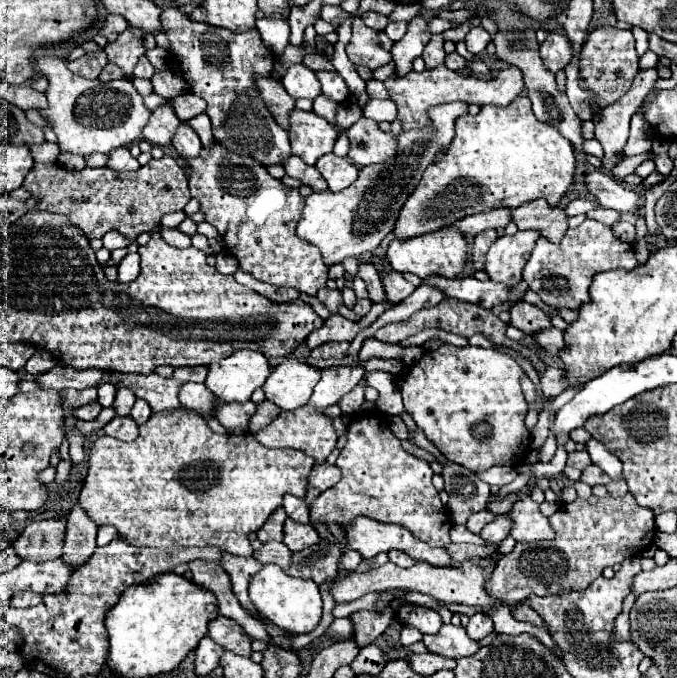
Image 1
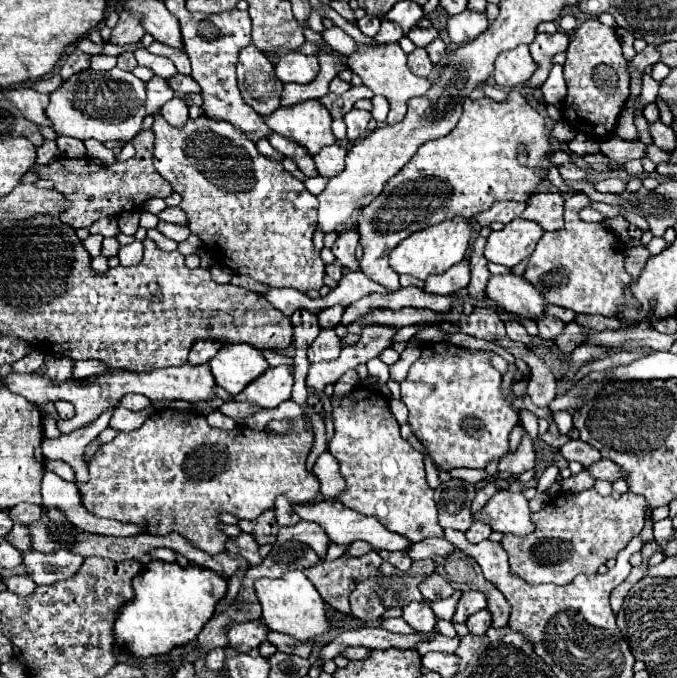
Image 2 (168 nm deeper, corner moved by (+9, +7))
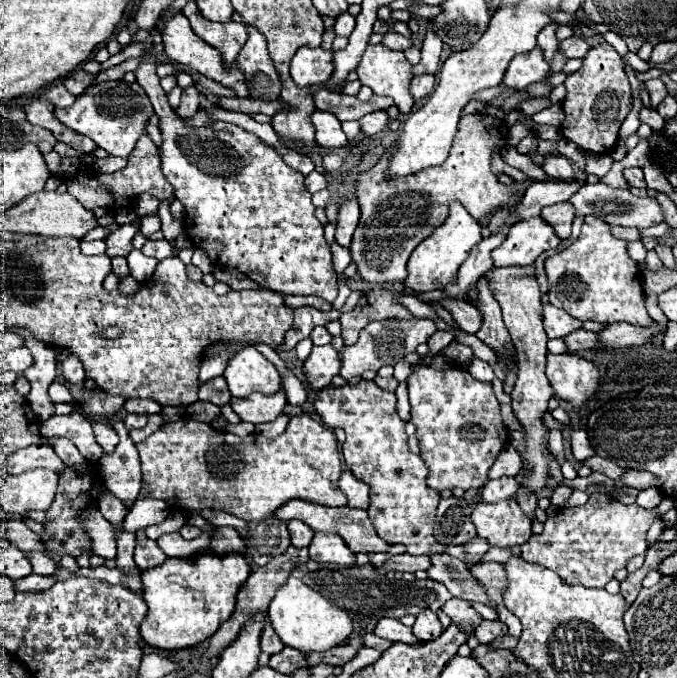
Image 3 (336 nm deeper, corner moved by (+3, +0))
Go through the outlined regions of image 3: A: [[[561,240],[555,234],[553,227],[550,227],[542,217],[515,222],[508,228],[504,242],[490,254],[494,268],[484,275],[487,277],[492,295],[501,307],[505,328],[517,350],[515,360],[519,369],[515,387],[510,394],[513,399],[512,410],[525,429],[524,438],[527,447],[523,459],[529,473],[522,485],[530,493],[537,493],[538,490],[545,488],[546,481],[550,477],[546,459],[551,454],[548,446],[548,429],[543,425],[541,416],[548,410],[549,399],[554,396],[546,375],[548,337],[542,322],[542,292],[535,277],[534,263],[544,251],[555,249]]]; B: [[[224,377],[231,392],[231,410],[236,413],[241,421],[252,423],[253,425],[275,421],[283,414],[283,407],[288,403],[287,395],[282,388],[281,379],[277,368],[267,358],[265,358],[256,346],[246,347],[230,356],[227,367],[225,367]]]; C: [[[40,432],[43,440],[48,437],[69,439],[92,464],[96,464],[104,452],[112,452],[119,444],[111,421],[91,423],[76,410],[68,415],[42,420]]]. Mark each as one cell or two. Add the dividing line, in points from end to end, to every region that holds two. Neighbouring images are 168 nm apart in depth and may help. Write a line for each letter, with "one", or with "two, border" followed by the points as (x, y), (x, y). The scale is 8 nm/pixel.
A: two, border (533, 265), (500, 266), (494, 268)
B: two, border (281, 389), (270, 394), (254, 391), (245, 397), (232, 397)
C: two, border (92, 423), (95, 440), (103, 452)

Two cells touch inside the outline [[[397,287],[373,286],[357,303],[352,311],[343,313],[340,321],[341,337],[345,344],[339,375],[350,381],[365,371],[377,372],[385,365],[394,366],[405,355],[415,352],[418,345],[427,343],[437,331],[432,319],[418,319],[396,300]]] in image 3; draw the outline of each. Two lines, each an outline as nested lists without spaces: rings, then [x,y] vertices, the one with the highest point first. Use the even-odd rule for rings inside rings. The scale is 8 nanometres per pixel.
[[[373,286],[357,303],[352,311],[343,313],[340,321],[342,328],[341,337],[345,346],[355,345],[360,336],[360,331],[369,323],[376,320],[414,319],[414,315],[407,308],[399,305],[396,300],[397,287]]]
[[[385,319],[369,323],[360,331],[359,339],[355,345],[345,346],[342,349],[343,357],[339,375],[350,381],[352,377],[361,376],[365,371],[377,372],[385,365],[394,366],[397,361],[403,360],[405,355],[415,352],[418,345],[427,343],[429,337],[437,331],[436,324],[432,319]]]

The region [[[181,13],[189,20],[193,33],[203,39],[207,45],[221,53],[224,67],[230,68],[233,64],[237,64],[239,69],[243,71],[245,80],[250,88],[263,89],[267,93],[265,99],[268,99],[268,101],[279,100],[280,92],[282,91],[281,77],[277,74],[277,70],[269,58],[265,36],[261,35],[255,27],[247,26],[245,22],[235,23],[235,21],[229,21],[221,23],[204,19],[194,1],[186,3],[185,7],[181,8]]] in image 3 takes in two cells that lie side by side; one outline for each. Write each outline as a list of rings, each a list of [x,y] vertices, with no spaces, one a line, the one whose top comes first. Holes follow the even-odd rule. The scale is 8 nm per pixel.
[[[194,1],[186,3],[181,8],[181,13],[189,20],[193,33],[221,53],[224,67],[230,68],[236,64],[237,56],[248,38],[248,26],[245,22],[221,23],[204,19]]]
[[[248,26],[248,38],[236,60],[243,71],[245,80],[253,89],[263,89],[268,101],[278,101],[282,91],[282,81],[269,58],[265,36],[255,27]]]

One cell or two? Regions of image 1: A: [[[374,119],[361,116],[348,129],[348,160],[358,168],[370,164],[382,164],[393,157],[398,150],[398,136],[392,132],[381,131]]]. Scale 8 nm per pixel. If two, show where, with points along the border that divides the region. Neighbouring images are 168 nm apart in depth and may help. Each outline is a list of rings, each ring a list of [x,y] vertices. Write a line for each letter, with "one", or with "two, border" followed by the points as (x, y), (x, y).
A: one

